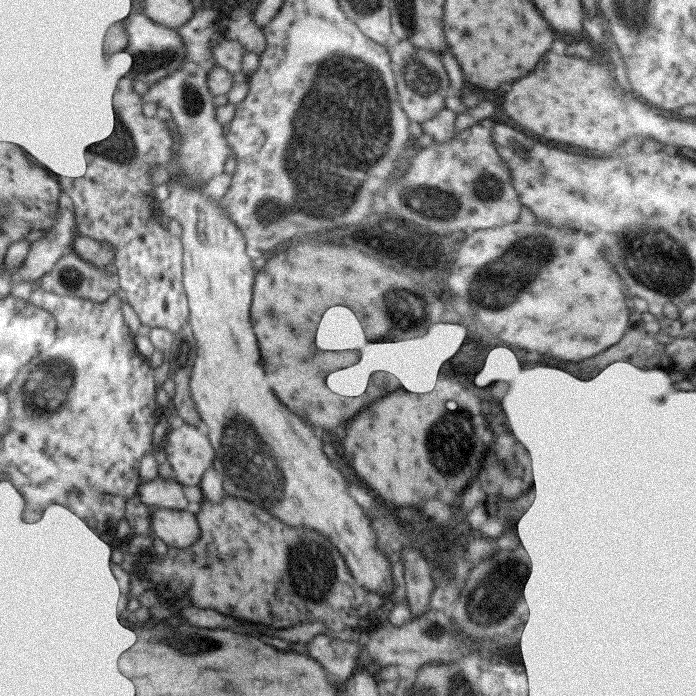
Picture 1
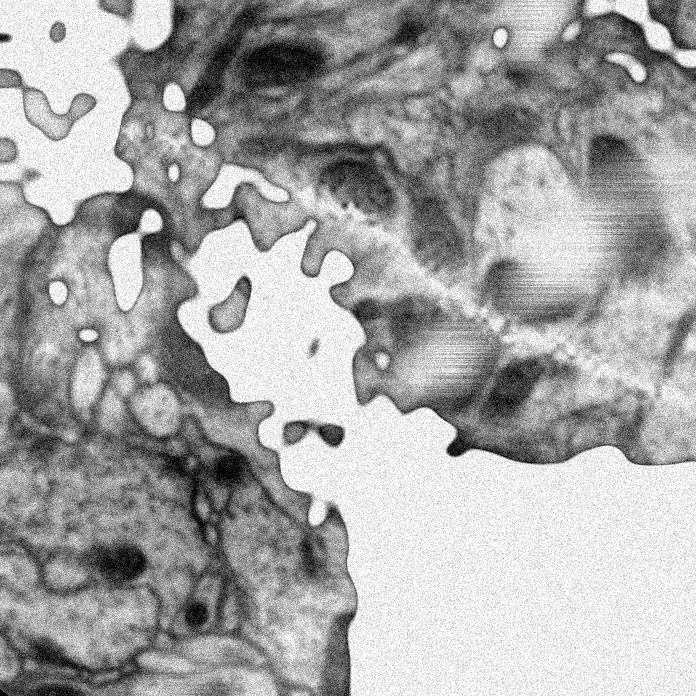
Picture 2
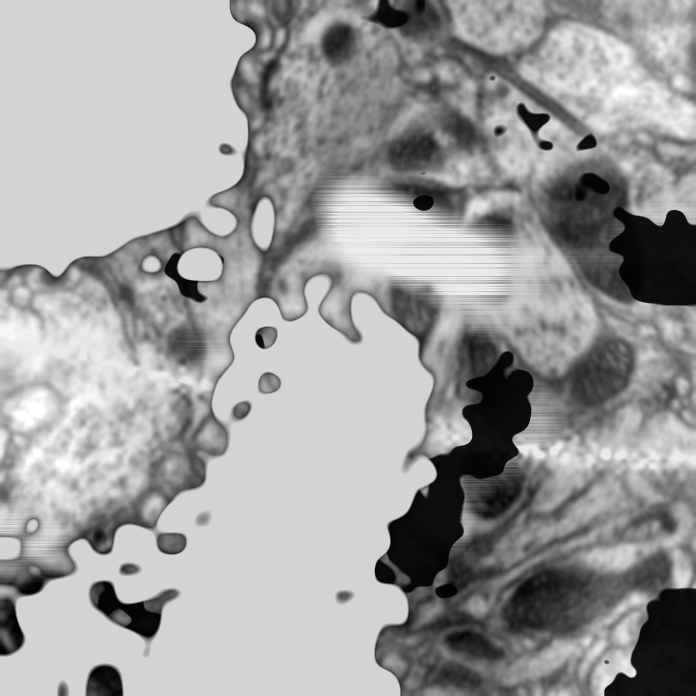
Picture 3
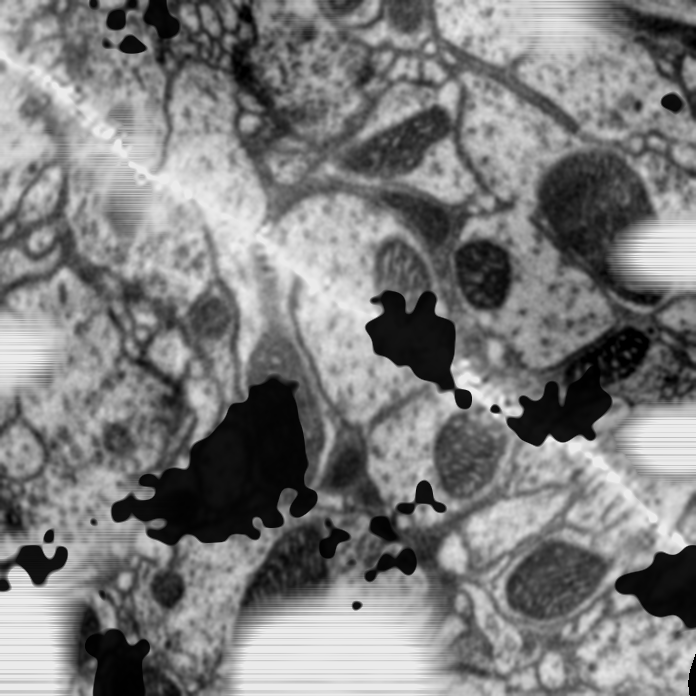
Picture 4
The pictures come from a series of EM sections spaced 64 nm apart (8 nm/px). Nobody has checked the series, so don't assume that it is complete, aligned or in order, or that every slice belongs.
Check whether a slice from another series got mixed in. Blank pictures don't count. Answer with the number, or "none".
none

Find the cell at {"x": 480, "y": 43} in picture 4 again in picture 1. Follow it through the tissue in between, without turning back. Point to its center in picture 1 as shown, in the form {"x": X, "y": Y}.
{"x": 497, "y": 36}

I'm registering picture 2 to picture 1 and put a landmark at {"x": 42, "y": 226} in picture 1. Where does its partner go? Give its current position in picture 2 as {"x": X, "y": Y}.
{"x": 223, "y": 662}

